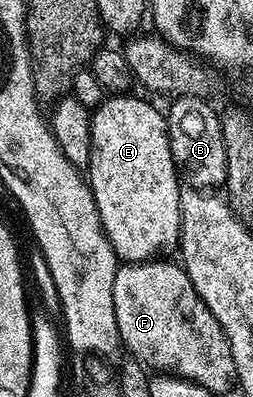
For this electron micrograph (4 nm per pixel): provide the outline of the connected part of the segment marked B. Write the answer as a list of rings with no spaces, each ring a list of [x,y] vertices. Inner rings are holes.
[[[177,96],[167,109],[169,147],[173,163],[177,165],[180,177],[190,187],[208,191],[224,187],[227,176],[227,152],[223,148],[223,132],[218,111],[208,106],[201,96]]]

